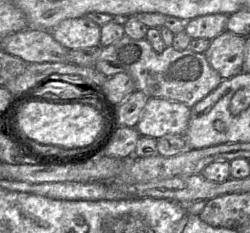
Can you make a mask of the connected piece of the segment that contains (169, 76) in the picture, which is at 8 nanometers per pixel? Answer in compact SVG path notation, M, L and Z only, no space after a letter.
M126 35L111 45L100 46L93 67L107 78L117 73L127 73L133 79L135 89L148 98L164 98L184 103L188 107L205 98L222 81L203 53L196 53L188 48L178 51L172 46L158 53L146 38L135 40Z

